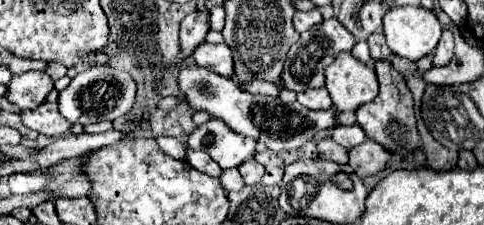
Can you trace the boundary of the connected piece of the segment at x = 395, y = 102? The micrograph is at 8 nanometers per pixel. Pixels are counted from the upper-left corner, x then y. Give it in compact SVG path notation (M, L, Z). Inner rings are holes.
M377 60L375 62L375 72L379 78L379 94L375 100L369 104L363 104L357 108L357 122L365 130L367 138L373 142L381 144L387 152L403 156L405 160L413 160L413 154L421 150L421 138L417 132L417 120L413 114L413 98L411 92L399 72L387 62L387 60Z

